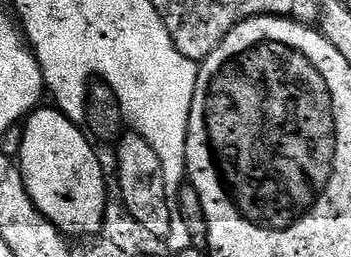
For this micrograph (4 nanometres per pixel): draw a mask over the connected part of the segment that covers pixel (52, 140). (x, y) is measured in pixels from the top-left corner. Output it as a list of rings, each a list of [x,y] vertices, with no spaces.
[[[43,108],[32,110],[23,123],[22,150],[17,164],[22,171],[27,194],[31,196],[41,215],[52,221],[60,233],[71,239],[87,236],[90,238],[95,235],[90,233],[95,233],[102,227],[103,216],[107,213],[107,181],[103,178],[103,165],[91,147],[92,142],[76,122],[64,116],[58,108]]]

